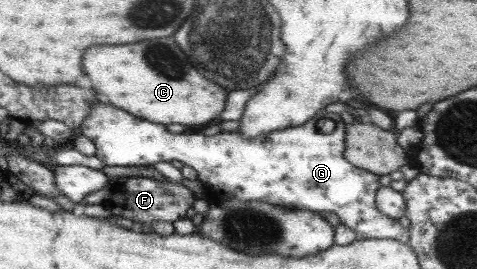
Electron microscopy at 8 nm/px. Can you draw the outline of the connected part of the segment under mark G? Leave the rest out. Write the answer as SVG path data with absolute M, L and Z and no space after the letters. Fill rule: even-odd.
M95 103L89 109L89 115L81 121L80 134L87 137L95 146L94 156L109 167L133 167L133 165L151 166L159 161L179 161L183 166L191 167L197 173L197 180L201 181L206 190L223 193L227 199L239 199L239 201L263 201L273 203L289 209L303 209L313 213L333 213L341 225L355 232L357 240L361 239L395 239L398 242L407 243L409 239L408 228L402 227L398 221L385 217L375 207L376 191L380 188L379 176L369 173L359 167L350 164L344 158L345 124L338 113L325 112L323 108L300 126L285 127L277 131L269 131L267 135L257 135L251 139L245 139L238 130L221 131L217 135L205 137L197 133L169 133L161 125L153 125L141 119L131 117L129 113L121 109L111 109L111 105ZM318 119L331 119L335 123L334 129L324 134L317 129L315 123Z

